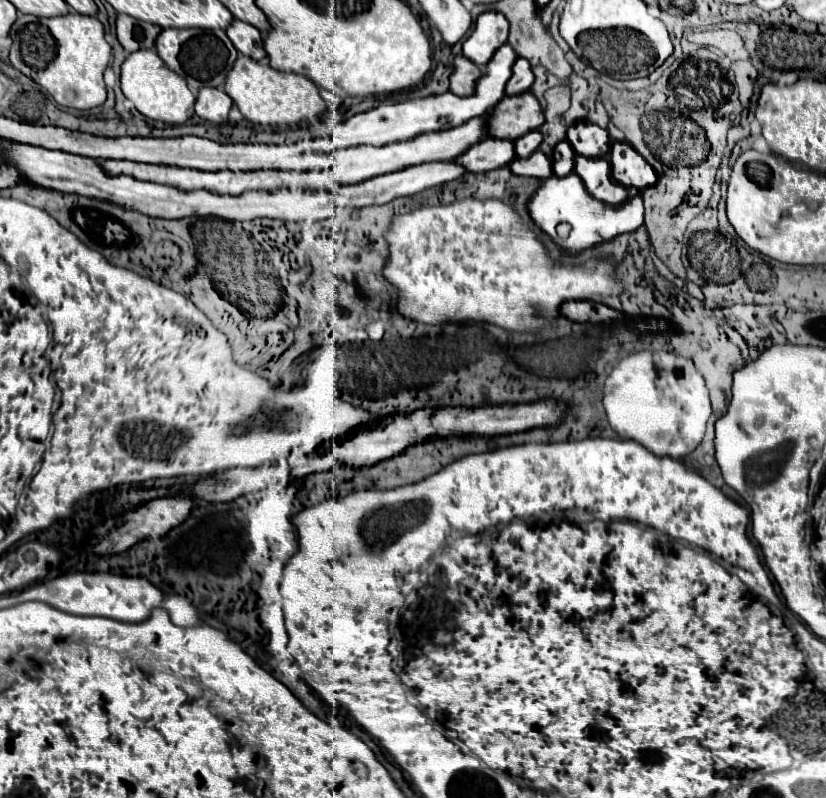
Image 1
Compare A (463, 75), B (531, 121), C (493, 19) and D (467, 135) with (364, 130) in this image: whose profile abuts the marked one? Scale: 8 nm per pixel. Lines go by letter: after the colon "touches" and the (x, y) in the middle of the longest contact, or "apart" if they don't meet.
A: touches (475, 88)
B: touches (494, 104)
C: touches (493, 54)
D: touches (393, 142)

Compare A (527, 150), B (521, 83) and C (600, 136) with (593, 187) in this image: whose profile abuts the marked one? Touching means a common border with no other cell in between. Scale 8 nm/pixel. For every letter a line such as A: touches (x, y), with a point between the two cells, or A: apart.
A: apart
B: apart
C: touches (590, 158)

